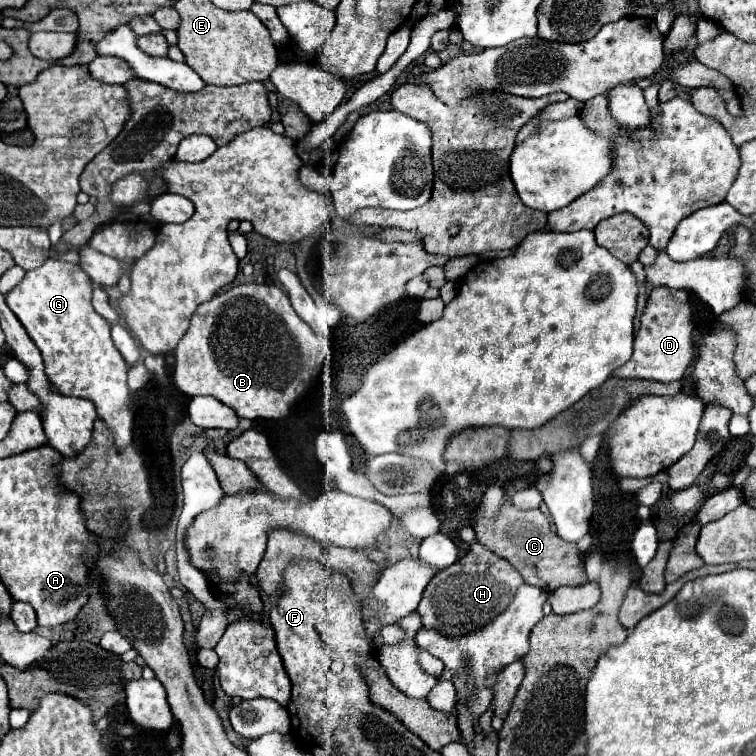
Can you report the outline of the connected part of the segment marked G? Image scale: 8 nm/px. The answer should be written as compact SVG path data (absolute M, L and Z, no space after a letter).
M48 258L40 268L26 272L24 280L6 296L8 308L16 314L44 358L46 376L66 396L94 402L98 418L114 434L116 448L132 444L132 394L126 384L128 364L110 338L110 324L92 308L92 280L78 266Z

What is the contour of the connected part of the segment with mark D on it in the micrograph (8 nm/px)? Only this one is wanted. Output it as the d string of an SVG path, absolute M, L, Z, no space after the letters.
M686 290L676 292L650 292L642 326L634 340L632 358L614 370L616 378L646 378L656 382L676 382L684 376L686 368L694 358L692 350L692 310Z

